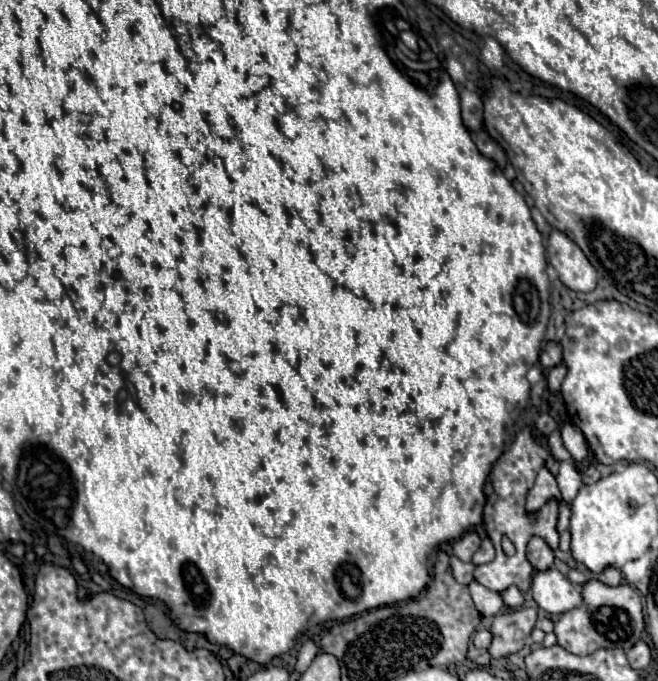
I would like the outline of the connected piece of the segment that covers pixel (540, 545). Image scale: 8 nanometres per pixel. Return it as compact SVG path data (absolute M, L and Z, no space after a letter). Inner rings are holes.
M534 536L530 542L528 542L528 550L526 550L526 556L528 560L532 562L532 566L536 570L548 570L554 562L554 552L552 548L544 542L544 538L540 536Z

